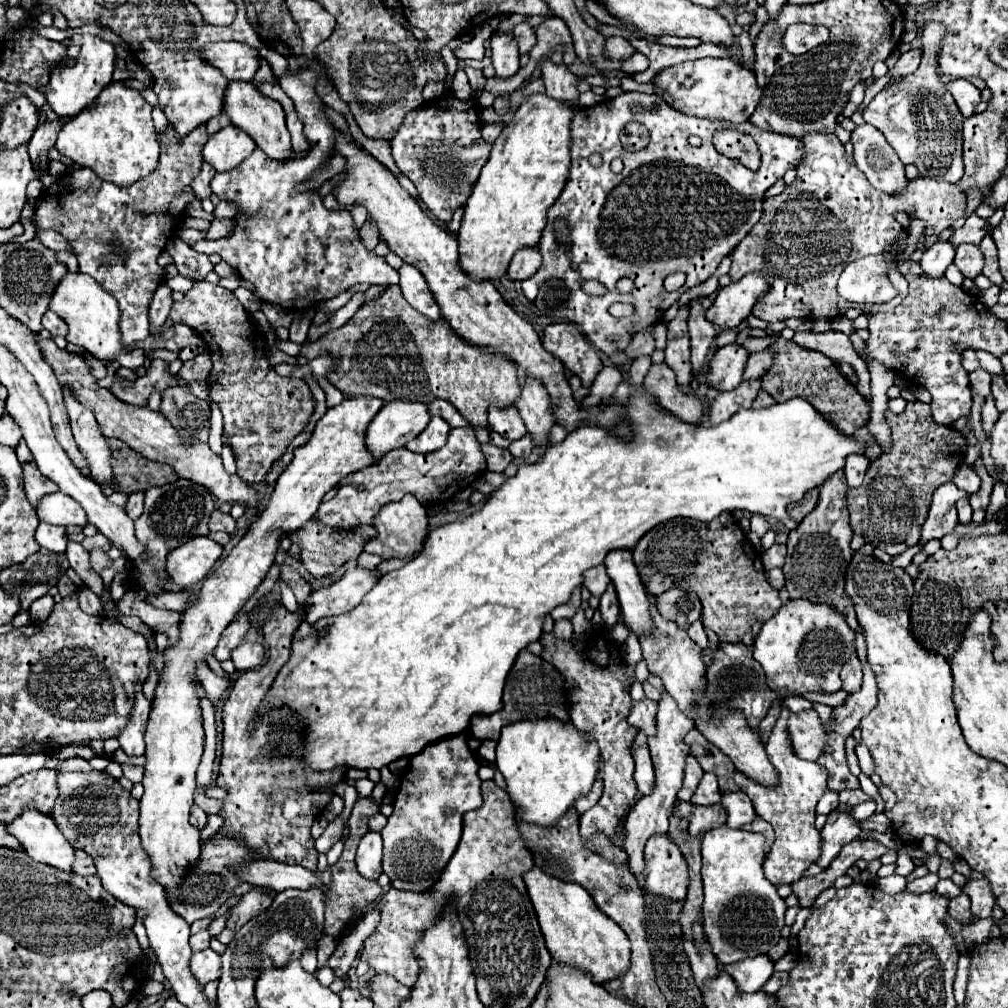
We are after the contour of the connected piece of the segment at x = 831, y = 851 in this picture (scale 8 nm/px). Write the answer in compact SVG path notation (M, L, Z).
M839 806L827 816L827 824L821 830L823 836L823 848L821 848L821 858L817 864L821 868L827 868L831 860L839 854L839 850L855 840L861 834L859 822L851 816L851 806Z

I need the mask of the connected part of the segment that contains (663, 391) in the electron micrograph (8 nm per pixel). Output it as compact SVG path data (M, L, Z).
M663 362L663 364L653 364L643 380L643 388L657 398L657 404L671 412L673 416L681 418L683 422L697 424L701 418L703 402L697 396L687 396L677 388L675 374L673 370Z

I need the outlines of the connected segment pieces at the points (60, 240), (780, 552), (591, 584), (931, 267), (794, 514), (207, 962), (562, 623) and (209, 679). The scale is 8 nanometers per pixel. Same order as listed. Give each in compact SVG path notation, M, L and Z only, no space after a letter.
M35 226L35 232L41 238L41 244L47 244L47 248L51 248L51 250L71 250L67 240L61 234L51 232L51 230L39 230L39 226Z
M773 544L767 552L761 554L761 560L763 560L765 570L771 570L771 568L783 568L783 564L785 564L785 546Z
M599 564L599 566L595 566L595 568L589 568L589 570L585 572L585 576L583 576L583 586L585 586L593 596L601 596L601 594L605 592L607 584L609 584L609 576L607 576L603 564Z
M935 242L929 250L925 250L921 258L921 268L927 276L939 278L945 274L945 268L953 262L955 258L955 246L951 242Z
M811 490L811 492L807 492L807 498L805 498L805 500L795 502L795 504L789 504L789 506L787 506L787 512L789 512L789 516L791 516L795 522L801 522L811 510L815 510L817 500L819 500L819 492L817 492L817 490Z
M211 948L203 952L195 952L191 958L191 972L201 984L219 980L219 970L221 970L221 956L213 952Z
M559 620L559 622L555 622L555 626L553 626L553 632L555 632L555 636L557 638L561 638L561 640L571 640L571 636L573 636L573 628L571 628L571 622L569 620Z
M203 662L203 666L199 666L199 678L201 678L201 684L203 684L209 700L213 702L213 706L217 706L229 688L229 680L223 676L217 676L205 662Z

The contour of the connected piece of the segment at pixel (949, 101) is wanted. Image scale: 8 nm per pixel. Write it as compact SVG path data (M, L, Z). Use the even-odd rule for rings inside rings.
M927 22L927 26L921 32L923 45L921 66L913 74L907 74L887 84L863 110L863 118L867 124L883 132L883 136L899 154L903 164L917 166L921 176L925 178L939 178L955 184L963 176L963 160L961 160L963 116L959 114L955 100L947 92L947 86L941 82L941 76L937 72L937 54L943 34L945 30L943 26L939 26L939 22Z

